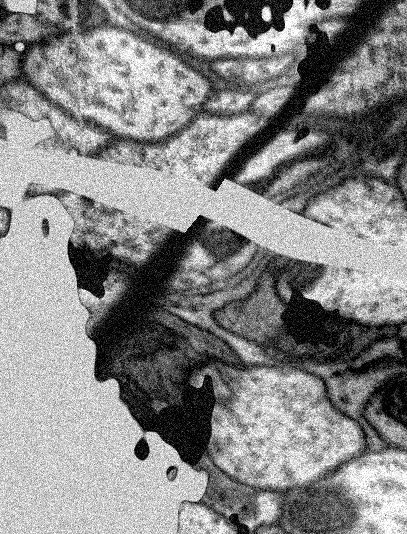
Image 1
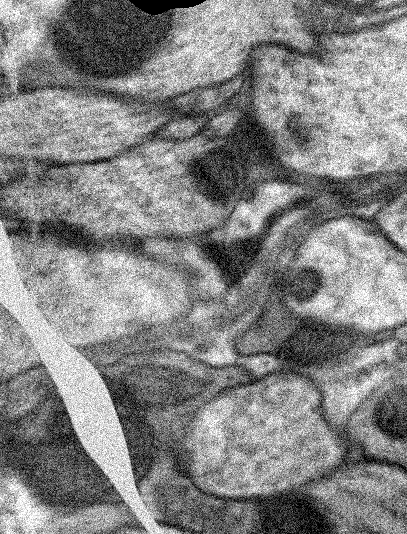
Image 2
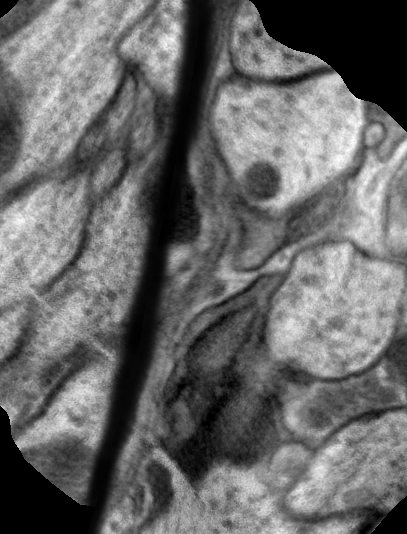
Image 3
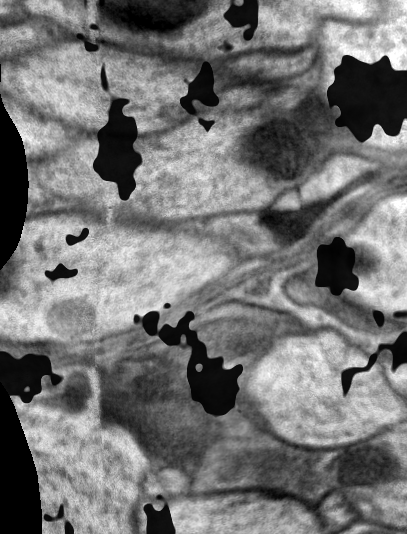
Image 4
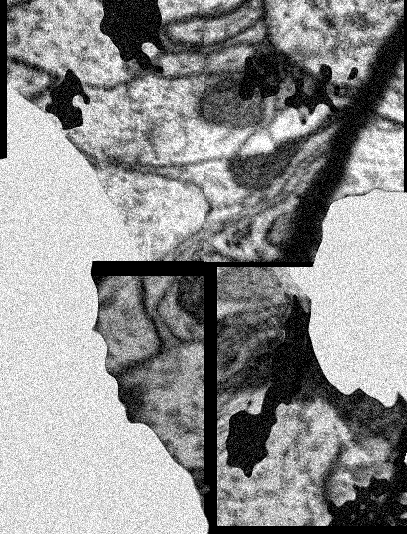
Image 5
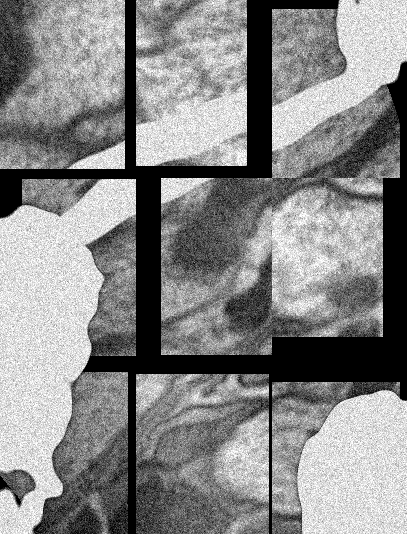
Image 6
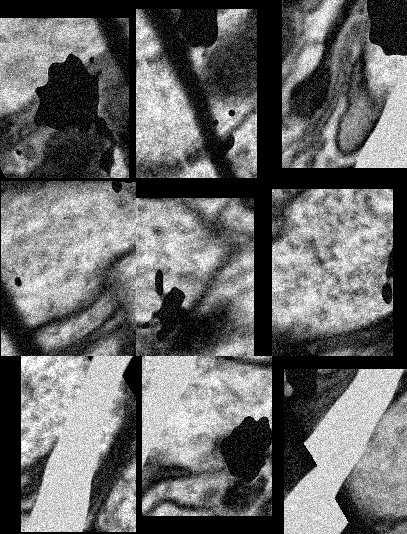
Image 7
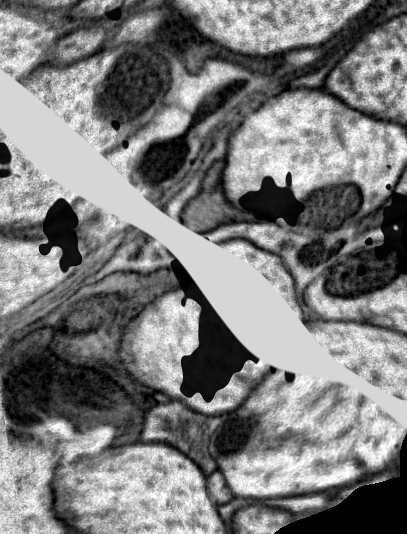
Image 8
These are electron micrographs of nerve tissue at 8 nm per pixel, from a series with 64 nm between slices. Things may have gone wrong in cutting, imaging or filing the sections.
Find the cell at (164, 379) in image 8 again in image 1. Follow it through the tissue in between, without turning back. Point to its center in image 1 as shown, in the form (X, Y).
(267, 429)

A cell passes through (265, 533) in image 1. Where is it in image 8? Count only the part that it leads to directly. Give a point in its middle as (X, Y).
(217, 491)

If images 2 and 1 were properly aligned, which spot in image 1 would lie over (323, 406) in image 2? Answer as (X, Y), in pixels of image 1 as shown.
(327, 397)

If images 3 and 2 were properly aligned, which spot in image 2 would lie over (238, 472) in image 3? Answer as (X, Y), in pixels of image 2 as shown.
(24, 502)

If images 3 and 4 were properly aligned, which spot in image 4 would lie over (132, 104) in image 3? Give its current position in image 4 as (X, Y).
(303, 68)

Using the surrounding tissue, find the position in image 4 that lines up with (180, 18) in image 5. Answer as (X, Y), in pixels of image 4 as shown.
(233, 55)

